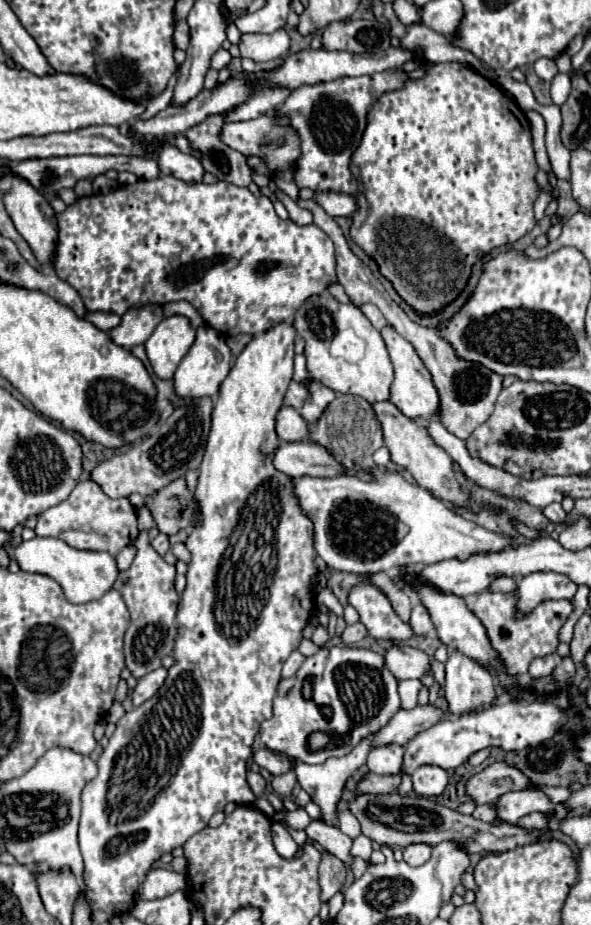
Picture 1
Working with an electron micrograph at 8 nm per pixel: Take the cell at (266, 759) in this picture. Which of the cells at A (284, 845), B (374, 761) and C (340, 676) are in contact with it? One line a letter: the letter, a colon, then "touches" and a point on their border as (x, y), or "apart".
A: apart
B: apart
C: touches (281, 753)

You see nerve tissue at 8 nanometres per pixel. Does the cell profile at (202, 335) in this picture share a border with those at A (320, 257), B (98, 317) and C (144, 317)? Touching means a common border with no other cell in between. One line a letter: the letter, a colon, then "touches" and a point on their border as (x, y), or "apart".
A: touches (216, 330)
B: apart
C: apart

